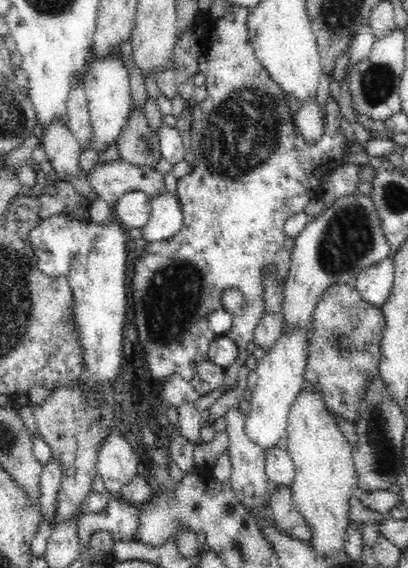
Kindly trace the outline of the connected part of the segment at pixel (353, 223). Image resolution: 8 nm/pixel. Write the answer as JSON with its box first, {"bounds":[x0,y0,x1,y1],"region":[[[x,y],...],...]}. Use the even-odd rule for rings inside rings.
{"bounds":[282,192,391,334],"region":[[[358,192],[344,195],[327,205],[294,241],[282,299],[283,329],[288,334],[297,328],[311,329],[315,306],[328,287],[342,283],[355,288],[355,280],[365,268],[391,255],[371,197]]]}

